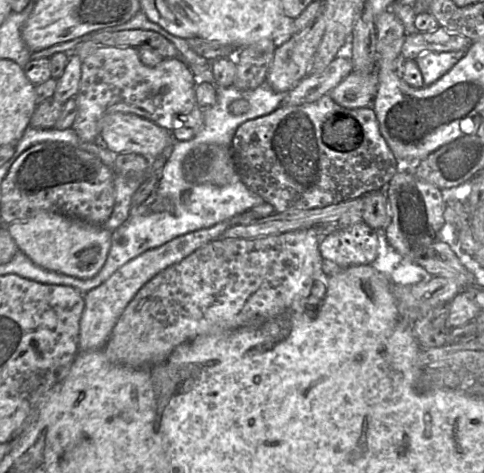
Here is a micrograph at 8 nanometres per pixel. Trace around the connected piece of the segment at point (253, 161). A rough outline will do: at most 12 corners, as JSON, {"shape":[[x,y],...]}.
{"shape":[[326,94],[236,131],[275,213],[384,189],[401,168],[372,107]]}

